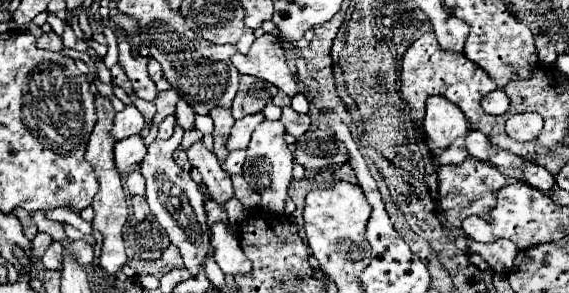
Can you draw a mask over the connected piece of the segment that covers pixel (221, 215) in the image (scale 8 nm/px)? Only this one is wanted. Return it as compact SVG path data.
M205 198L205 212L207 212L207 224L209 226L213 226L213 222L225 222L225 224L229 224L227 222L227 212L219 204L215 204L213 200L209 200L209 198Z

